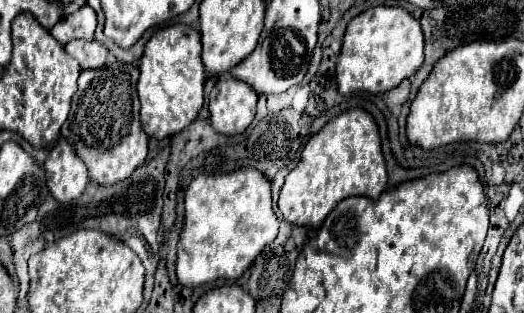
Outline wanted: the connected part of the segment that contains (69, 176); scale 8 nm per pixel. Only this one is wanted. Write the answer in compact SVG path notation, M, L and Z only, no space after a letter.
M60 138L50 150L44 162L44 172L50 194L62 204L76 200L76 196L80 196L88 184L86 164L78 160L76 152L64 138Z

